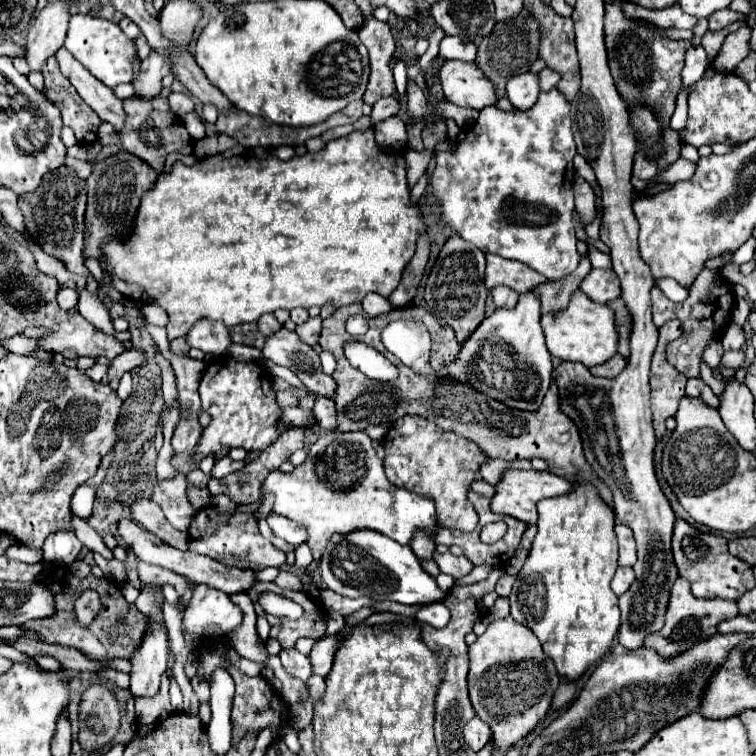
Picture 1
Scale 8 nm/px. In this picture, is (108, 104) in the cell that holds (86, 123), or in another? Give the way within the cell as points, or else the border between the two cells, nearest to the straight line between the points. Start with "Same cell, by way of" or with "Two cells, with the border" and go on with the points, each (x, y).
Two cells, with the border (55, 56), (61, 73), (67, 76), (67, 79), (75, 87), (81, 99), (99, 115), (102, 122)

